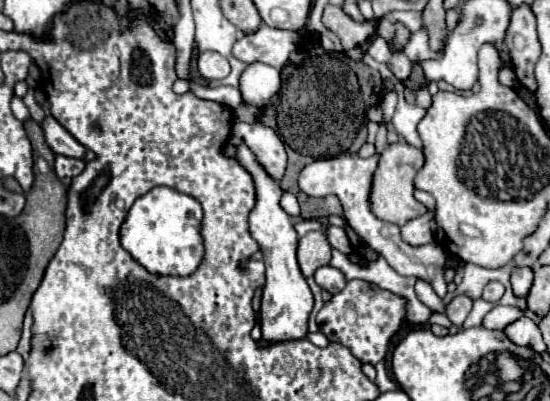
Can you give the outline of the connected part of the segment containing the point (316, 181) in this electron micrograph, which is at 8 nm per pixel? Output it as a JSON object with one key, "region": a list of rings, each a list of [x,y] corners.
{"region":[[[380,124],[376,137],[378,143],[377,152],[369,159],[363,159],[359,155],[337,155],[337,157],[329,157],[329,159],[315,159],[313,163],[309,163],[301,175],[299,175],[299,187],[301,191],[305,191],[311,197],[325,197],[325,195],[337,195],[343,209],[345,209],[345,221],[347,225],[369,245],[373,247],[381,257],[385,257],[385,261],[401,275],[417,275],[419,279],[425,279],[427,283],[431,283],[431,287],[435,289],[437,295],[445,297],[447,293],[447,283],[443,279],[443,267],[445,267],[445,251],[439,243],[427,243],[427,245],[409,245],[403,241],[401,237],[401,227],[393,225],[393,223],[385,223],[381,219],[377,219],[371,213],[371,181],[373,181],[373,173],[377,169],[377,163],[383,150],[388,146],[387,143],[387,125]]]}

